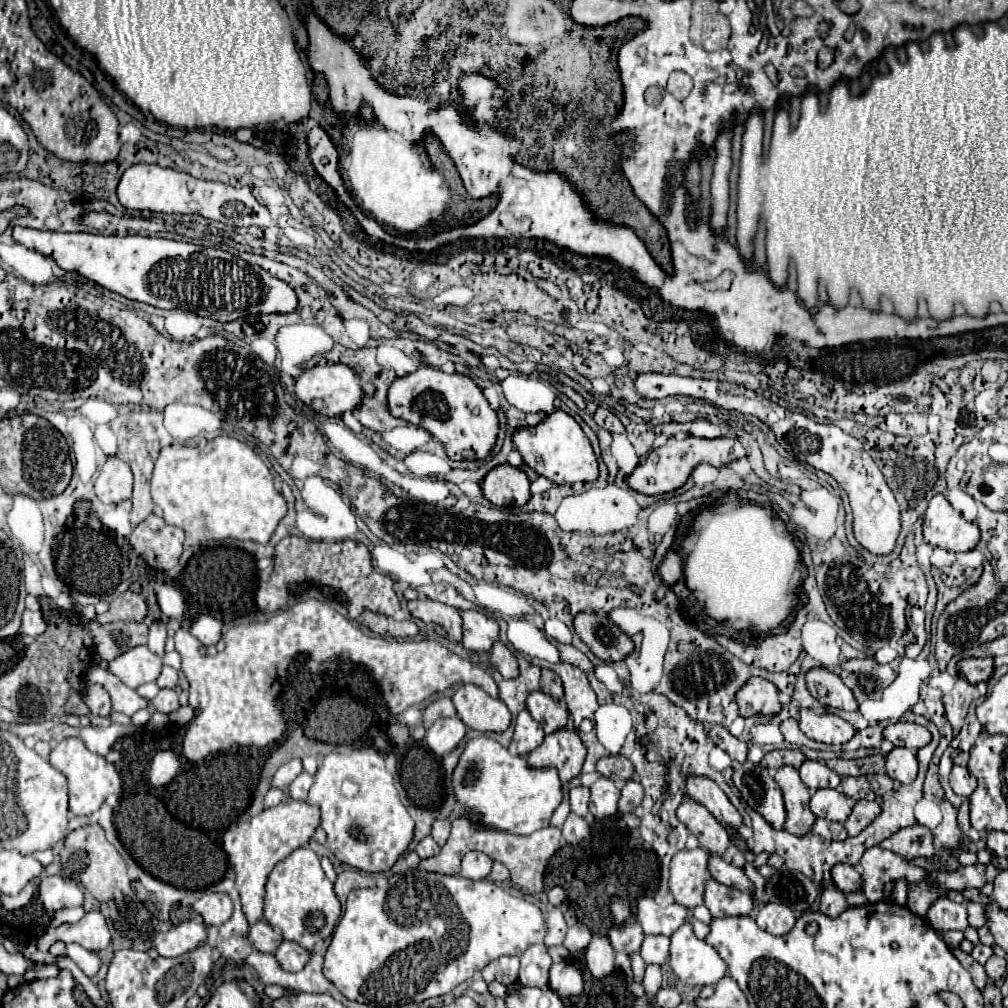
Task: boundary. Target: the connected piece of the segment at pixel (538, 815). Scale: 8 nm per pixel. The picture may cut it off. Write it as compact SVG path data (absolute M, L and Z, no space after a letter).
M490 737L468 741L454 771L454 791L460 811L474 809L482 823L516 835L530 835L548 827L554 809L562 801L562 781L556 769L532 769L522 755L510 755L506 747Z

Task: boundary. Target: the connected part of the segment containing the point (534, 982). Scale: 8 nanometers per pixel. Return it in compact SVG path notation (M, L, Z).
M532 945L520 957L520 983L528 987L544 987L548 983L548 971L552 957L546 945Z

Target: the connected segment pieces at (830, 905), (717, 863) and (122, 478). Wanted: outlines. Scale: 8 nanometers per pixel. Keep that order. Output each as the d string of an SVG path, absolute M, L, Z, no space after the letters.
M828 883L820 895L820 911L828 917L838 917L842 911L848 909L846 895L834 887L834 883Z
M718 855L710 857L708 869L710 869L712 877L718 883L722 883L726 887L734 887L738 891L750 891L750 893L754 893L754 883L742 873L742 869L738 869L738 867L734 867L730 863L724 863Z
M108 457L94 483L96 497L102 503L120 503L132 495L132 471L118 457Z

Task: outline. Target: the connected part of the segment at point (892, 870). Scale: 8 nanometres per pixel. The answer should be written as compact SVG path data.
M870 847L864 851L860 859L862 875L864 875L864 897L868 903L884 901L884 885L888 881L906 879L908 883L920 883L920 879L928 877L926 869L914 867L910 861L902 859L900 855L882 849L882 847Z

